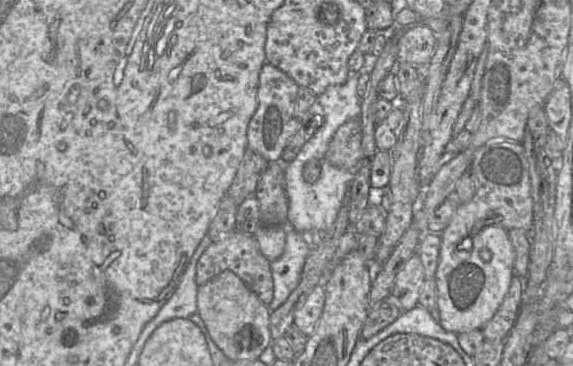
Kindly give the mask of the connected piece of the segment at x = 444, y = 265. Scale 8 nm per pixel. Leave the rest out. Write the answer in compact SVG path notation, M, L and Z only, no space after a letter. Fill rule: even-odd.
M475 196L470 202L460 203L442 232L434 279L437 286L436 307L440 313L440 325L444 330L460 334L482 329L504 300L514 276L515 250L508 230L500 223L501 217L498 213ZM476 222L484 222L485 227L473 234ZM468 236L473 242L472 251L459 251L458 244ZM482 250L491 252L489 261L481 258Z

